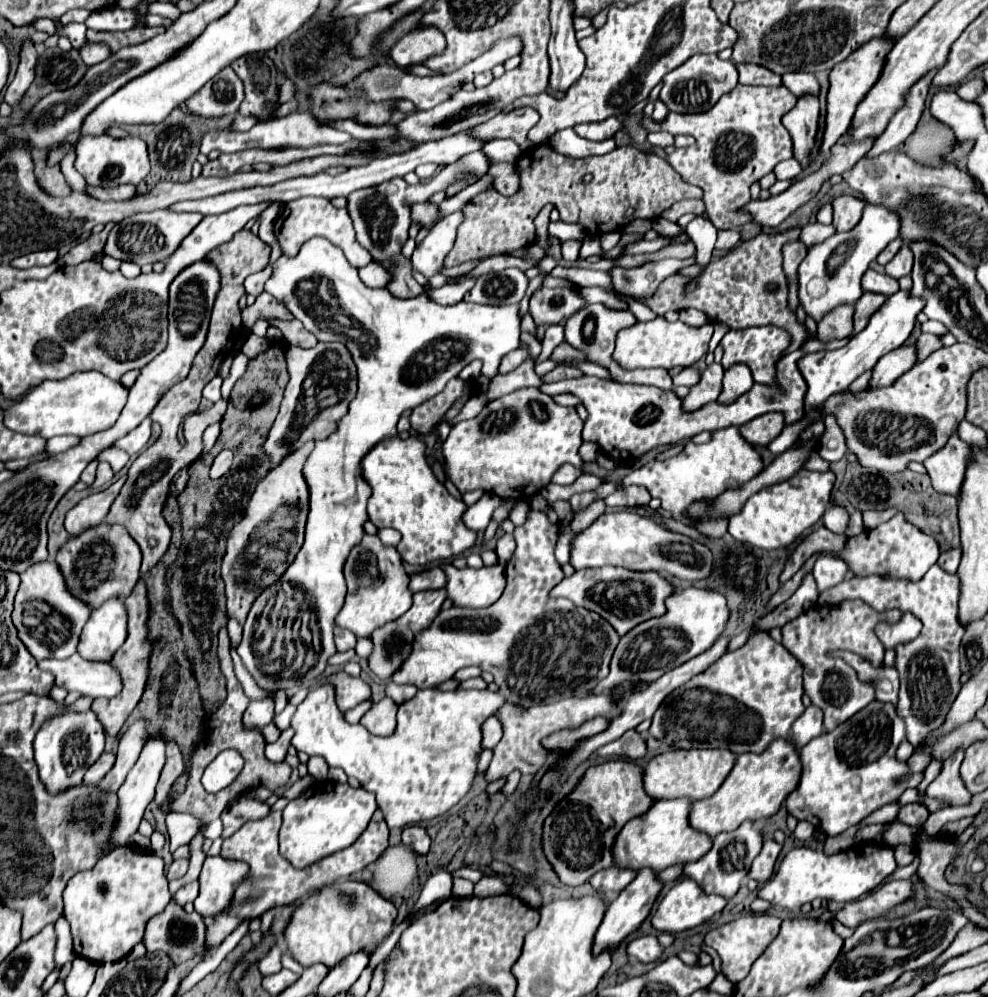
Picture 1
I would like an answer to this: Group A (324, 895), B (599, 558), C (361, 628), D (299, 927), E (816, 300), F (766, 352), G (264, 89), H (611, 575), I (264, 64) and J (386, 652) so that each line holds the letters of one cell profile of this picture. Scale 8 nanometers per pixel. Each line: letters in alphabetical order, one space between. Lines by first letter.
A D
B
C
E
F
G I
H
J

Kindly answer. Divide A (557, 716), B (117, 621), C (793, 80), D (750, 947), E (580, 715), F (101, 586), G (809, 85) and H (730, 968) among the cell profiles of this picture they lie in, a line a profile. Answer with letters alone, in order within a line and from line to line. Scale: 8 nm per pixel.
A E
B
C G
D H
F

